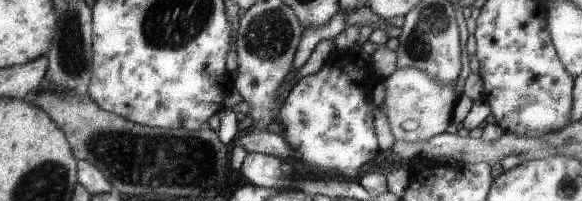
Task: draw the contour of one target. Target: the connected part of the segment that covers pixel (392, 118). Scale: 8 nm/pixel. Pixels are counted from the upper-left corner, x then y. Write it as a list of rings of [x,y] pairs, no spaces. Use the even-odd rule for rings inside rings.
[[[397,68],[384,80],[386,94],[381,110],[386,114],[394,138],[402,142],[426,142],[443,133],[452,122],[452,108],[456,104],[456,86],[440,84],[423,70]]]

